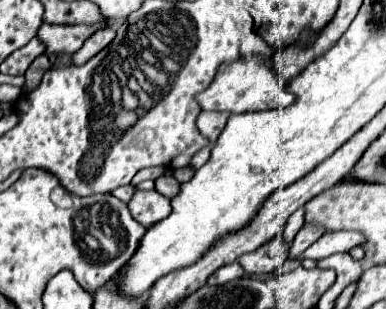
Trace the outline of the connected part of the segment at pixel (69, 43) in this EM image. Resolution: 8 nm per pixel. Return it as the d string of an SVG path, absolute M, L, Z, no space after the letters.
M105 21L93 25L41 25L39 39L45 41L47 53L75 53L83 47L85 39L97 29L107 27Z

